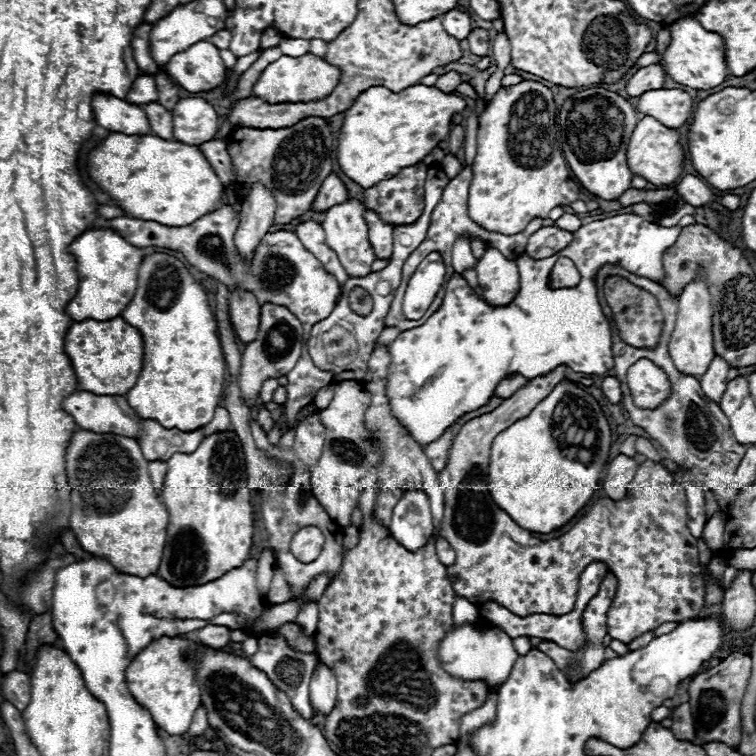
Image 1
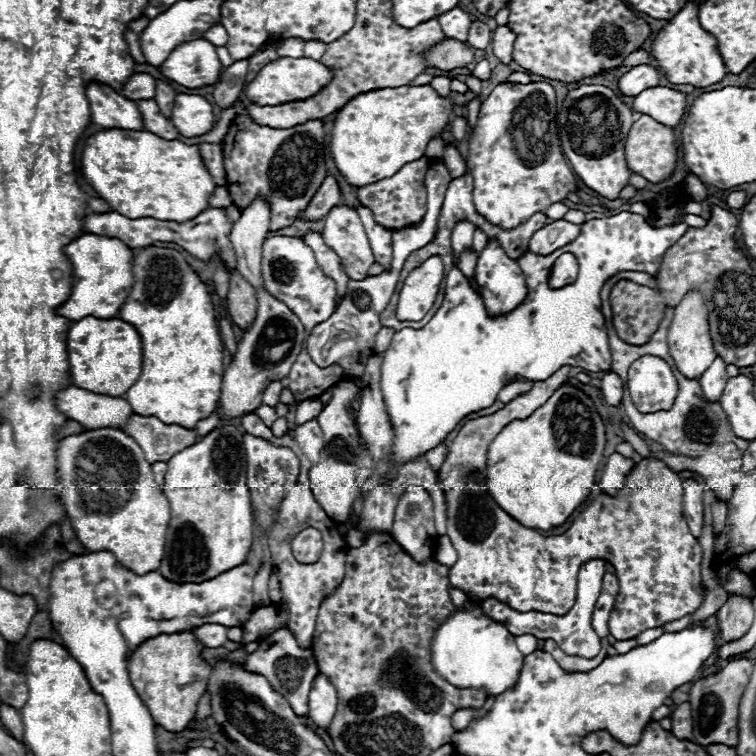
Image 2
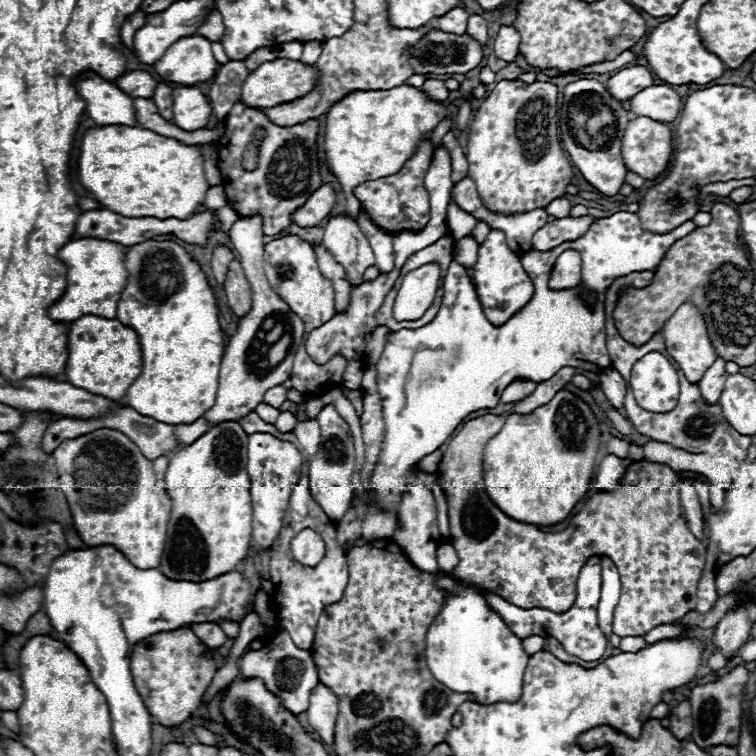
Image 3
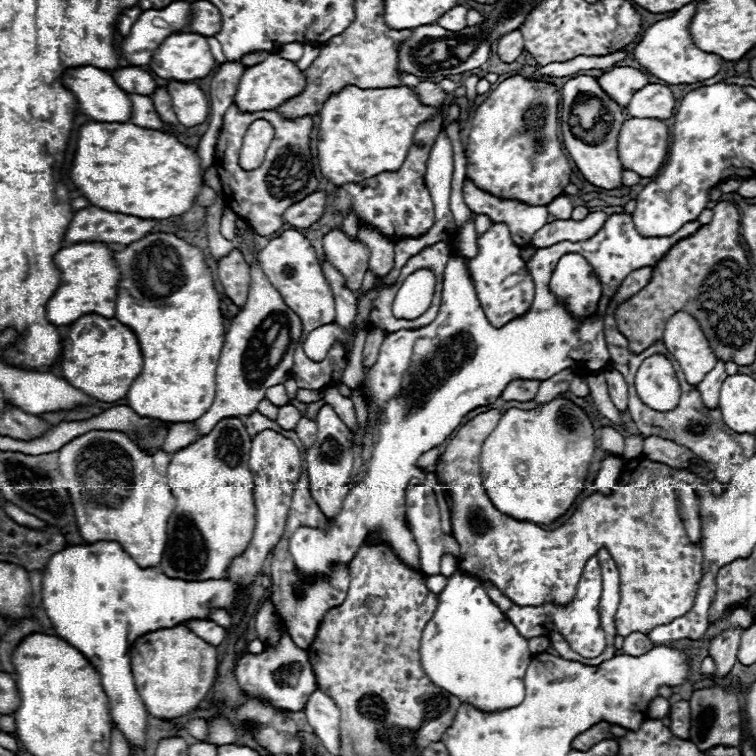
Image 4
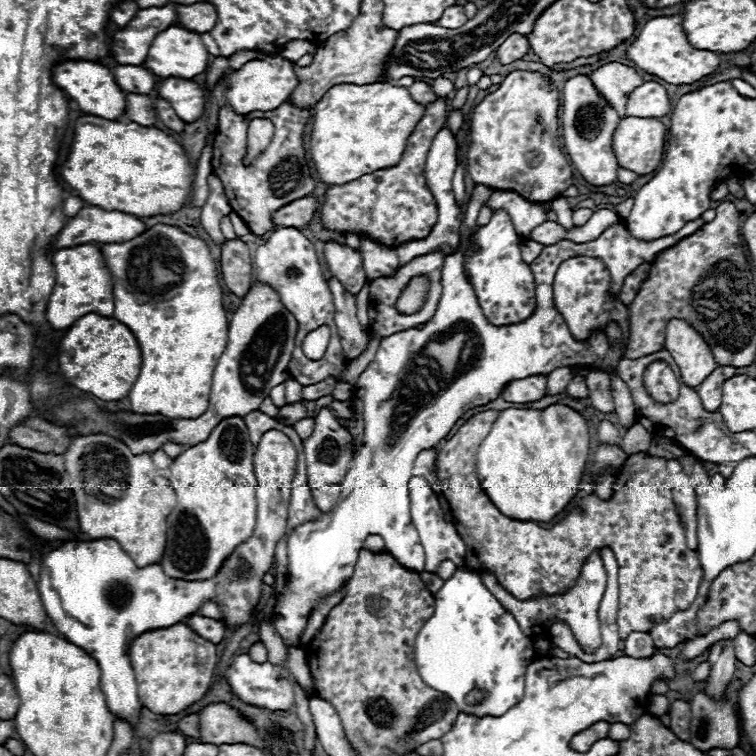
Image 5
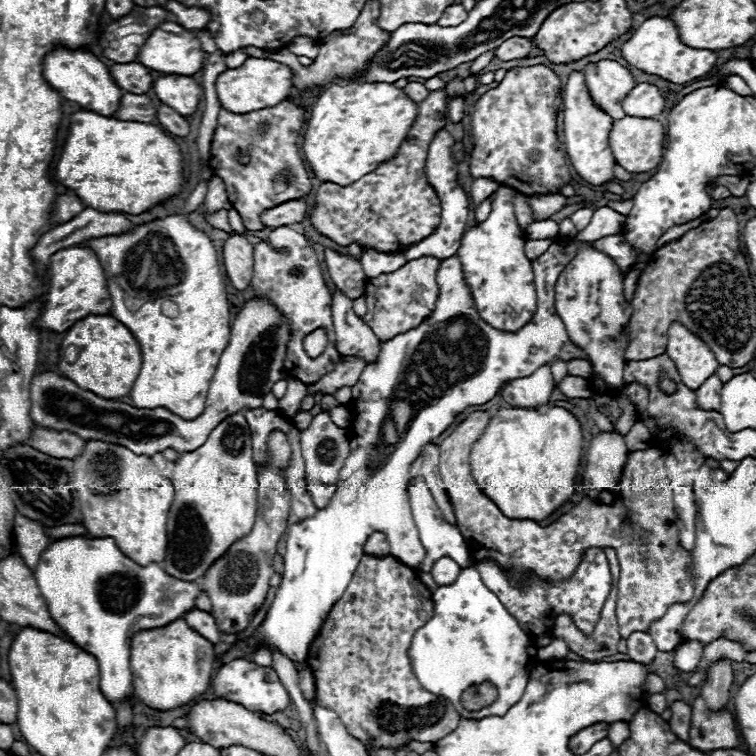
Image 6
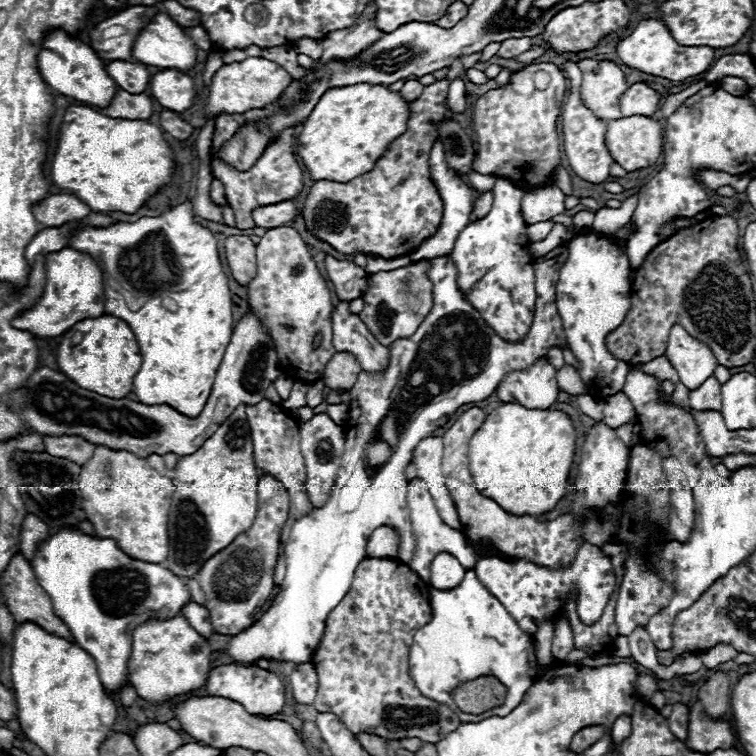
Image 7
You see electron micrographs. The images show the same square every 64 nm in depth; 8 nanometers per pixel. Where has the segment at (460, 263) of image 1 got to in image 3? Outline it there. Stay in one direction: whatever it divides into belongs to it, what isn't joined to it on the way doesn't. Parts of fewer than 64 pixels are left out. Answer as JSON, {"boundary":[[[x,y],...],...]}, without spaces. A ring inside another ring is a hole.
{"boundary":[[[450,204],[450,206],[448,206],[448,224],[450,224],[452,240],[458,242],[460,238],[472,234],[472,230],[474,230],[474,226],[476,226],[476,220],[474,220],[474,216],[470,216],[468,212],[462,212],[458,206]]]}

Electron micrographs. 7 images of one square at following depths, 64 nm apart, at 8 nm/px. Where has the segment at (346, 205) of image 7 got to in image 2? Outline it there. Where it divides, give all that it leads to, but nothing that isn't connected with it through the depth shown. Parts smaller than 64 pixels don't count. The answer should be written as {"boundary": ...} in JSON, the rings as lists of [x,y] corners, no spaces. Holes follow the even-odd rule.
{"boundary":[[[422,156],[420,160],[414,160],[400,168],[394,176],[378,180],[374,184],[358,188],[358,200],[362,206],[370,208],[374,214],[374,220],[382,224],[384,228],[396,230],[404,226],[418,224],[426,212],[426,188],[424,188],[424,176],[428,172],[428,158]]]}

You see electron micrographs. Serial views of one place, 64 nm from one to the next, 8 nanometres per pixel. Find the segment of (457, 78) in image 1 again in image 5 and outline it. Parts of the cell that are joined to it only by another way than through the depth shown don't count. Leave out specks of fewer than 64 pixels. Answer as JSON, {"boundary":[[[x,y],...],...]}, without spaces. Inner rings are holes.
{"boundary":[[[416,82],[408,88],[410,96],[414,96],[414,100],[418,100],[418,104],[430,104],[430,102],[436,102],[438,96],[436,92],[432,90],[432,86],[428,82]]]}

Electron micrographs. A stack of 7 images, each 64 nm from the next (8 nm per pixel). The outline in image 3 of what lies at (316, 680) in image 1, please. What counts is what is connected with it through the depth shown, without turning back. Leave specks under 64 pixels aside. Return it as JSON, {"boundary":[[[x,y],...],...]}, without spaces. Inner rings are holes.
{"boundary":[[[318,682],[314,692],[310,694],[310,706],[308,706],[306,714],[308,714],[310,726],[320,734],[322,742],[332,744],[334,724],[336,724],[336,716],[338,716],[338,698],[322,682]]]}

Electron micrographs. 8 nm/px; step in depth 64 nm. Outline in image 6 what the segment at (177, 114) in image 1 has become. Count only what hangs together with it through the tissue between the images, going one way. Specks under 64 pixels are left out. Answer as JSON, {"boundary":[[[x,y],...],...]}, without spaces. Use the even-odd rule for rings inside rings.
{"boundary":[[[164,74],[164,76],[156,78],[152,90],[158,96],[158,100],[162,100],[170,108],[174,108],[184,118],[192,116],[200,106],[202,88],[190,76]]]}

